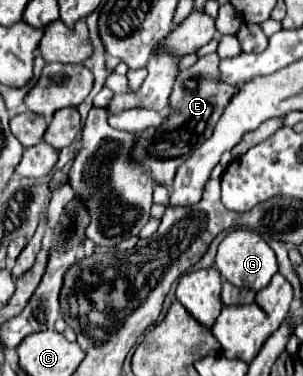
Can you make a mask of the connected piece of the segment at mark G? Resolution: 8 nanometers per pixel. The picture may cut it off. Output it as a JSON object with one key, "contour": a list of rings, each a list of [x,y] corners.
{"contour":[[[237,228],[223,238],[223,242],[217,248],[215,262],[217,262],[217,270],[227,282],[237,284],[239,288],[255,290],[255,292],[263,290],[271,282],[271,278],[277,274],[277,260],[269,244],[259,234],[245,228]]]}

